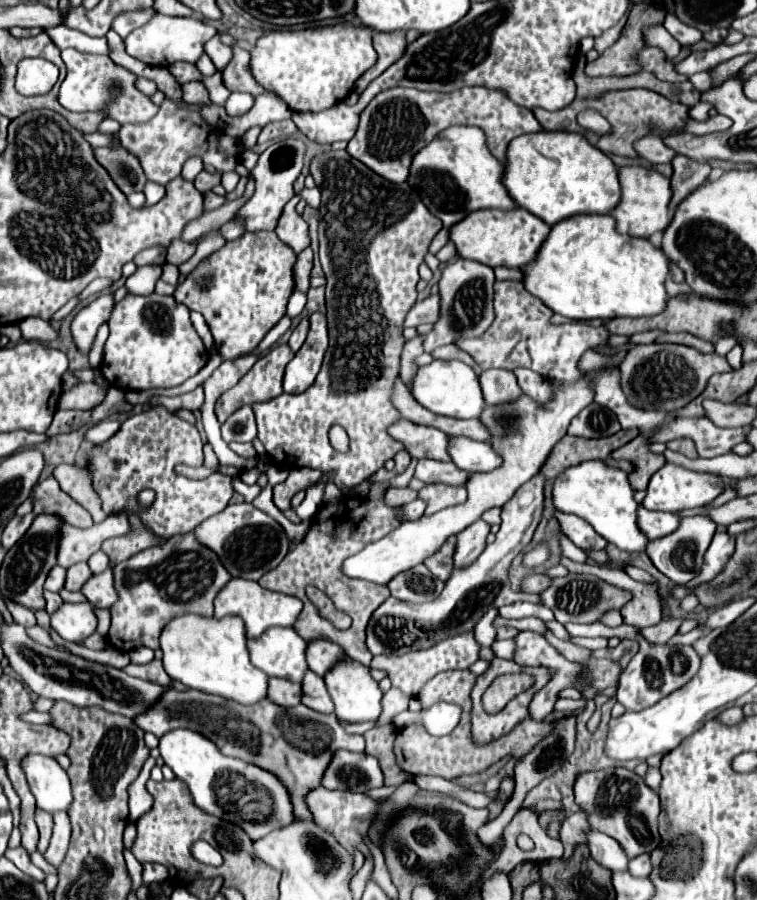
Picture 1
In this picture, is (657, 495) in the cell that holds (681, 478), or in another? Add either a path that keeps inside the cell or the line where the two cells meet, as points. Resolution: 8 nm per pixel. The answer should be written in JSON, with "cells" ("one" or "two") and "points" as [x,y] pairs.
{"cells":"one","points":[[679,496]]}

